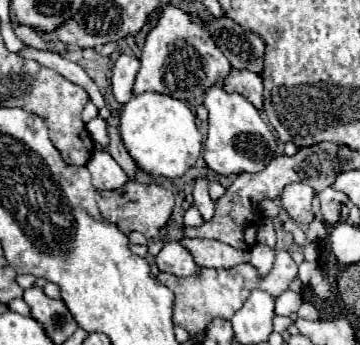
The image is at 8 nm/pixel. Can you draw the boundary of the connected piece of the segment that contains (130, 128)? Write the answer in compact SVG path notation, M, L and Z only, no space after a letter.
M155 92L133 96L123 106L119 132L133 162L143 172L165 178L181 178L195 164L203 146L203 136L195 124L193 112L181 100Z

